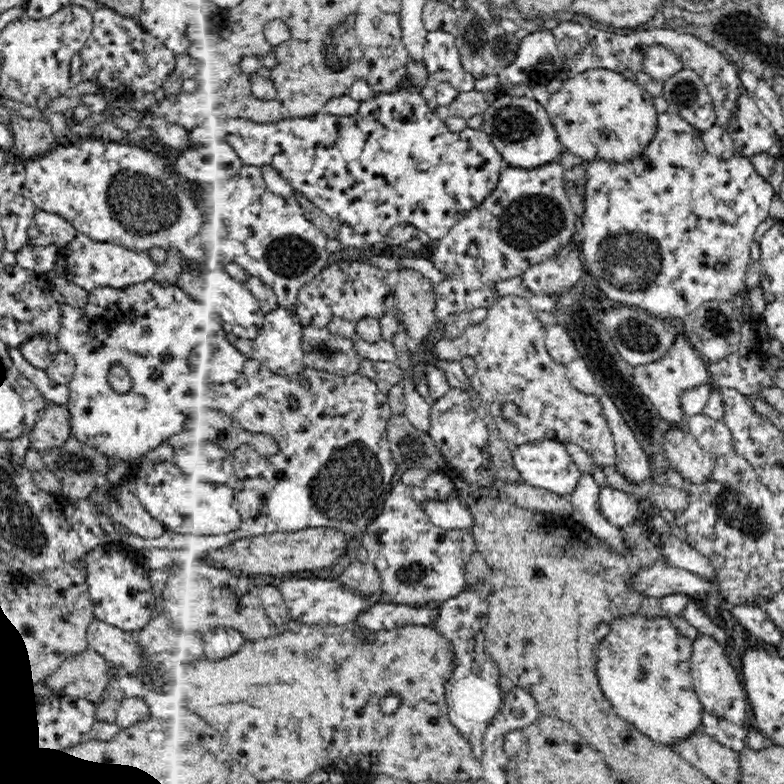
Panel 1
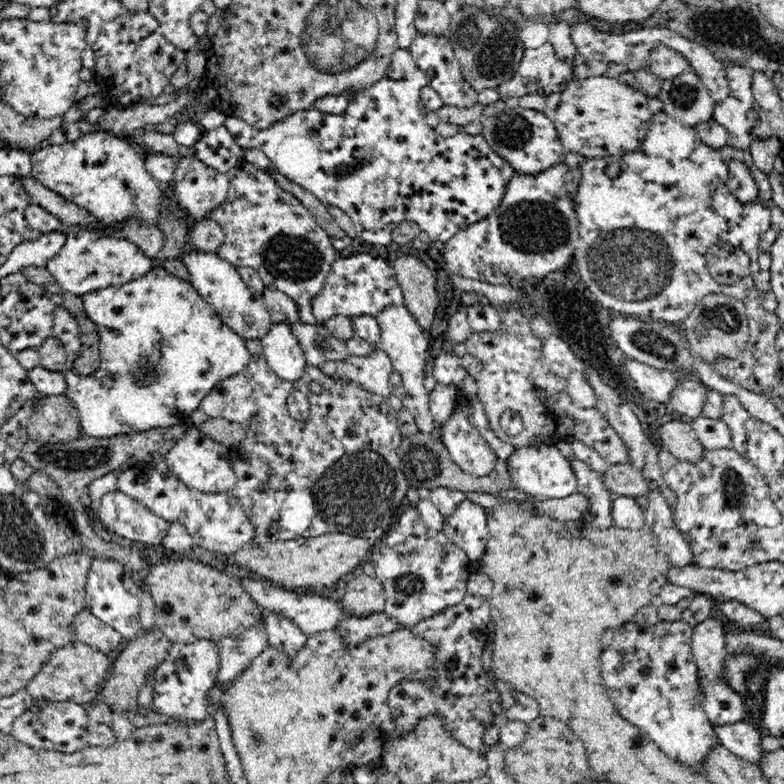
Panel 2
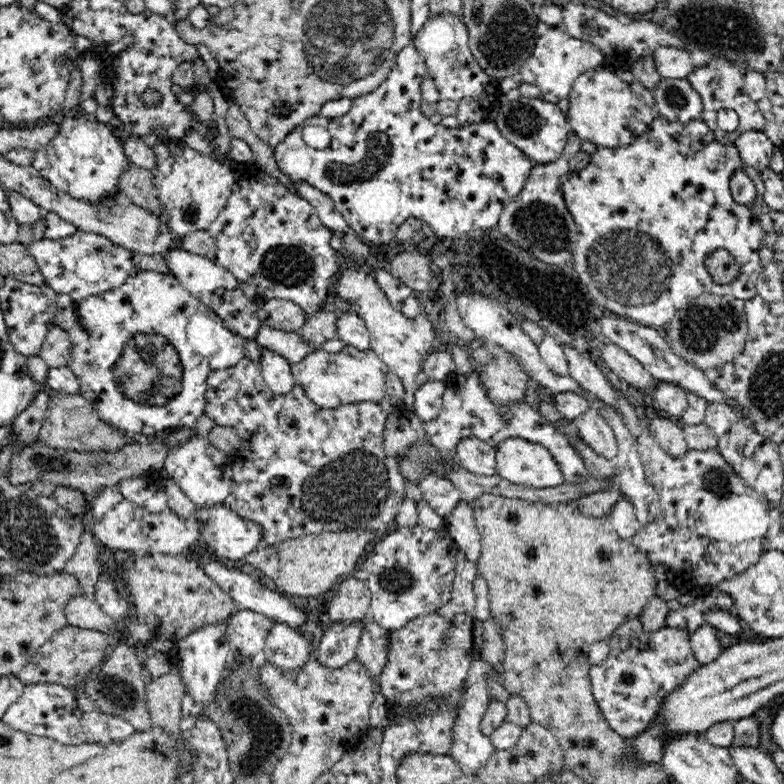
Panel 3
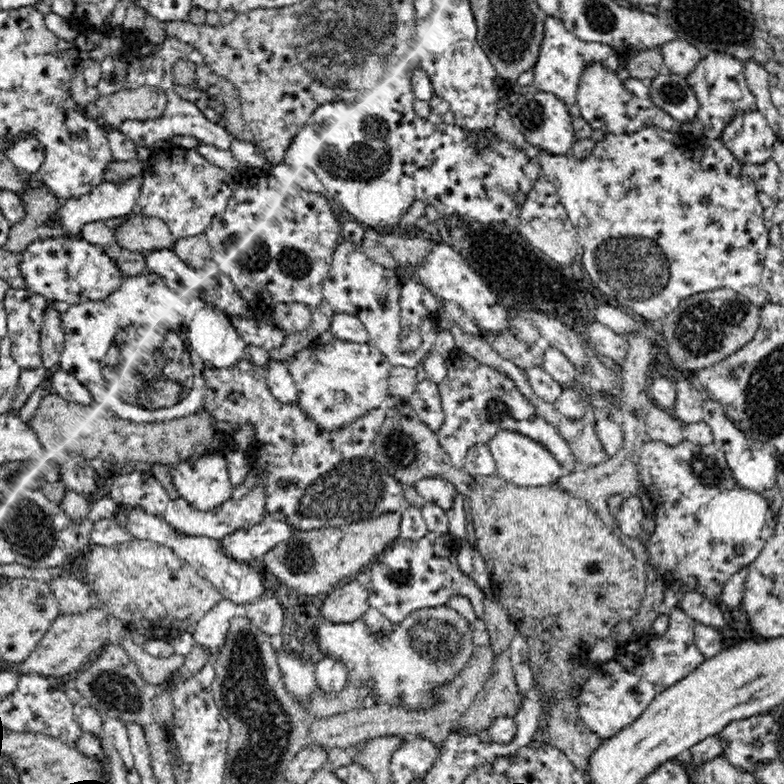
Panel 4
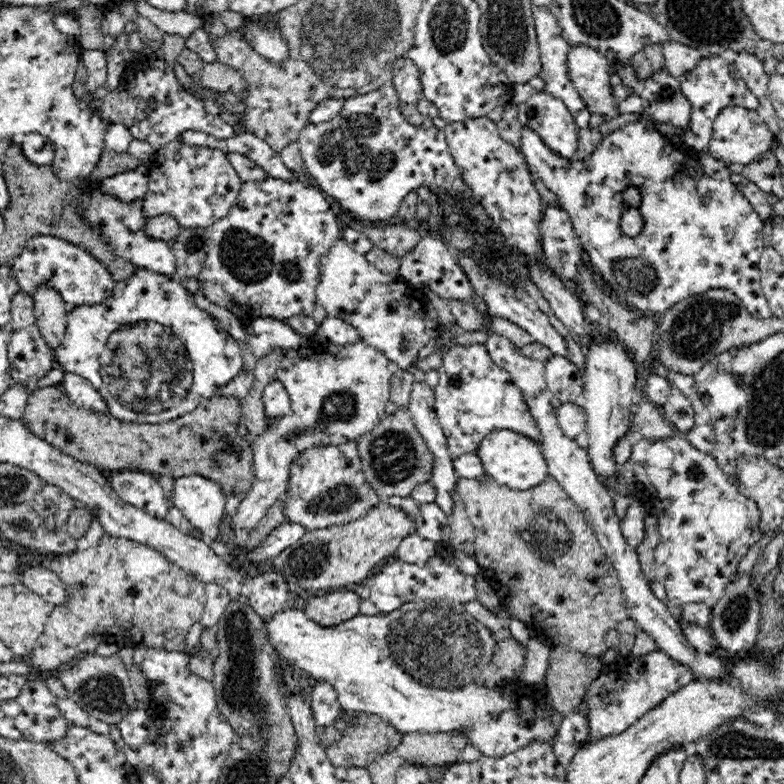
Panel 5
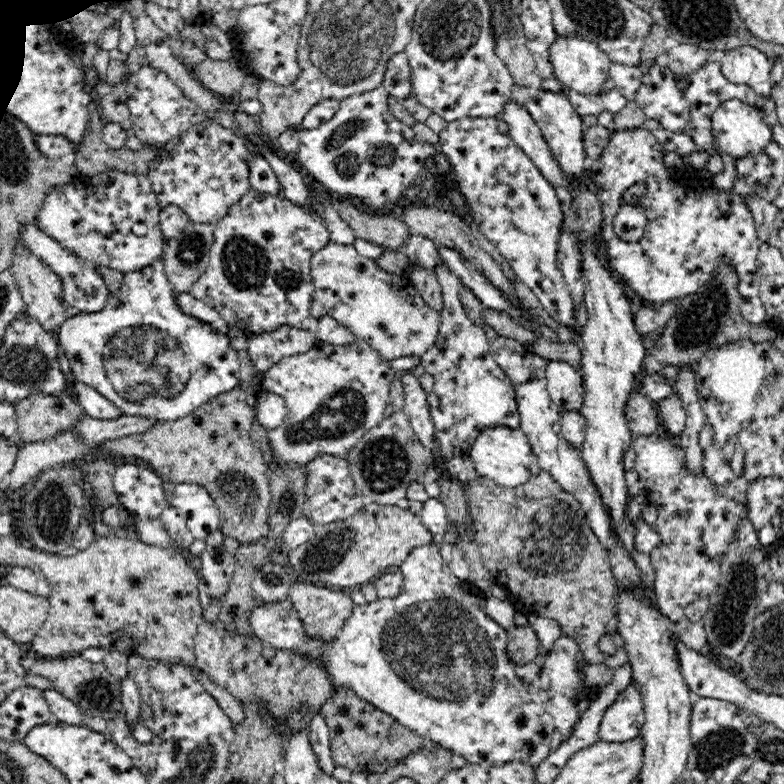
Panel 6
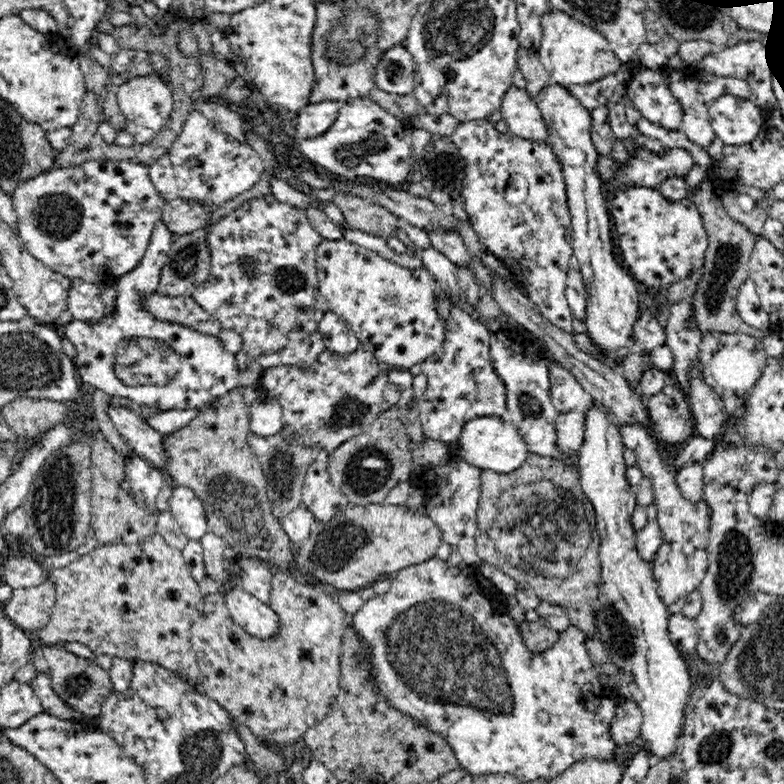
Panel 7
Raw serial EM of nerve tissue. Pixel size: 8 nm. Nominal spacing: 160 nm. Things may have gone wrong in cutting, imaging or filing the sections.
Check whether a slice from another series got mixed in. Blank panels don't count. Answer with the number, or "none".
none

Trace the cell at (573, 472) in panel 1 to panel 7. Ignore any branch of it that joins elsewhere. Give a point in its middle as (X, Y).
(490, 443)

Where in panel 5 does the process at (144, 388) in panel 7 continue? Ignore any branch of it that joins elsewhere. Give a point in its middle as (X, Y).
(153, 355)

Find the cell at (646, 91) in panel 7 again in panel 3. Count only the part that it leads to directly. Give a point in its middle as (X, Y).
(677, 99)

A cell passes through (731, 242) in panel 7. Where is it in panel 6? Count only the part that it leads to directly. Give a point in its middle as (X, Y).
(711, 318)

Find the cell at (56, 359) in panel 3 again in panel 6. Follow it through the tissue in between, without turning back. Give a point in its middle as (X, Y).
(41, 288)

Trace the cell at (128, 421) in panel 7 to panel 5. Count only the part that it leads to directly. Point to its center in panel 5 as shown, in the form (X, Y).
(77, 388)

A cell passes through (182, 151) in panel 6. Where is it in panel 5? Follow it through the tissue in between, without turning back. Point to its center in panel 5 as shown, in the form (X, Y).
(198, 186)

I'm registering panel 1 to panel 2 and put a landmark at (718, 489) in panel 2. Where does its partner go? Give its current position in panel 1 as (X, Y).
(711, 492)

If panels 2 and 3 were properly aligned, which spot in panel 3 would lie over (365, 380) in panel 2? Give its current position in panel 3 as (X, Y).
(357, 380)

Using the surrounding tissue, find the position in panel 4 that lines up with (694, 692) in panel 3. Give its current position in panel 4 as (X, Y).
(696, 689)

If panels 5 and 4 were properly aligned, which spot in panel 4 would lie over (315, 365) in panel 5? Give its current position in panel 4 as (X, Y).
(317, 362)

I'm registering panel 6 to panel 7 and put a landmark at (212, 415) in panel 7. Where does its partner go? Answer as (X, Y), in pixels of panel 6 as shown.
(214, 414)

